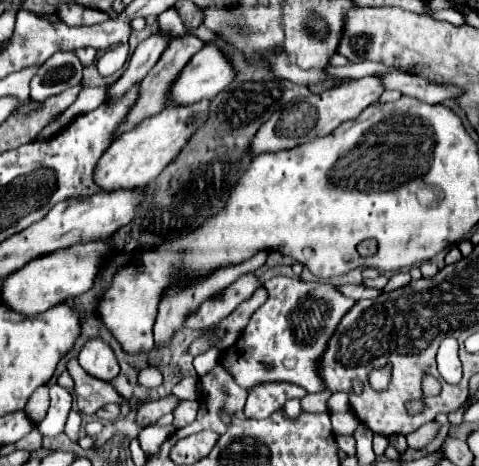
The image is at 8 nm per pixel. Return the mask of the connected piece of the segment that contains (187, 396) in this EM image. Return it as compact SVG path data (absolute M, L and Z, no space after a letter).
M197 376L184 377L173 389L172 394L181 400L196 400L199 398L199 380Z

